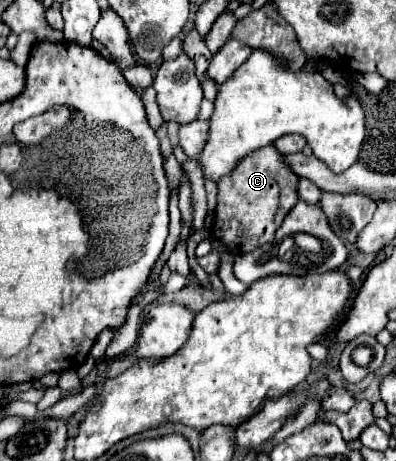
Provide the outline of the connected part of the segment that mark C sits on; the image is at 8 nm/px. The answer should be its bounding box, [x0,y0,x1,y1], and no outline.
[213,145,299,253]

